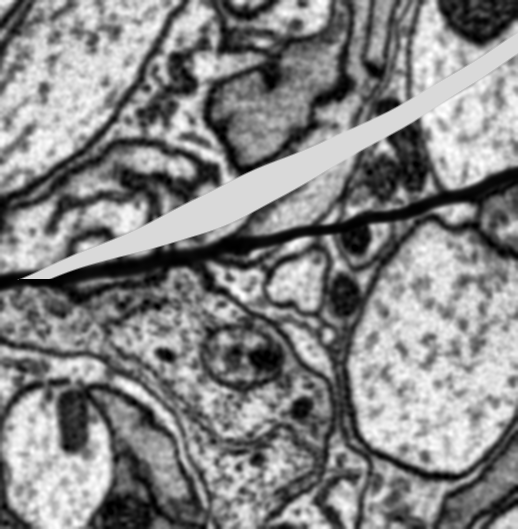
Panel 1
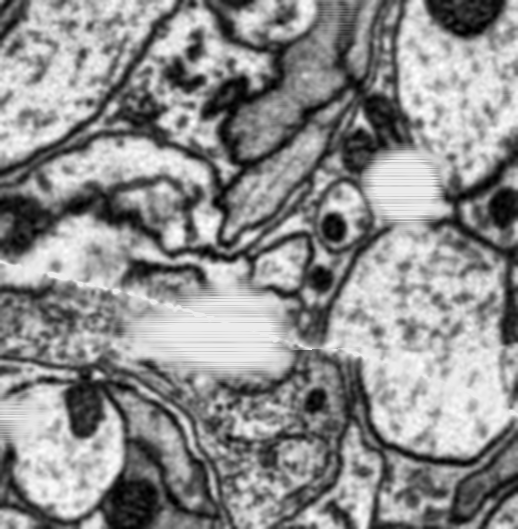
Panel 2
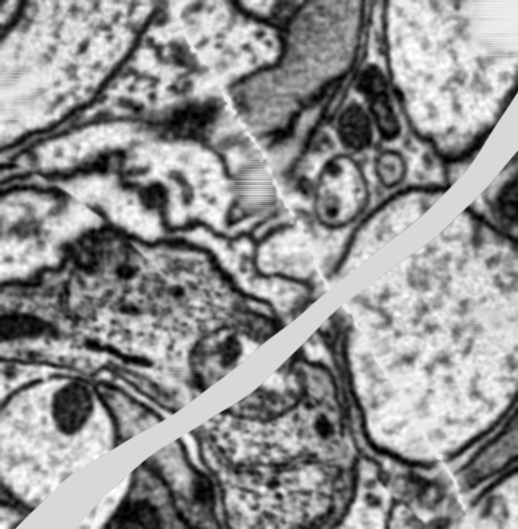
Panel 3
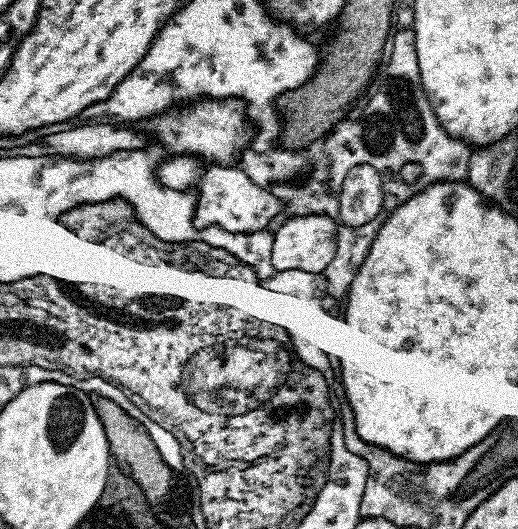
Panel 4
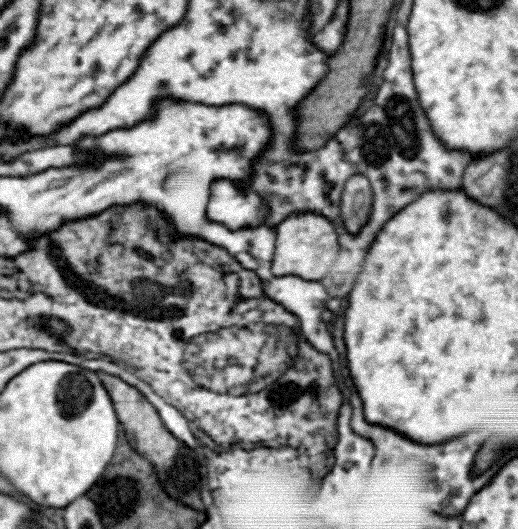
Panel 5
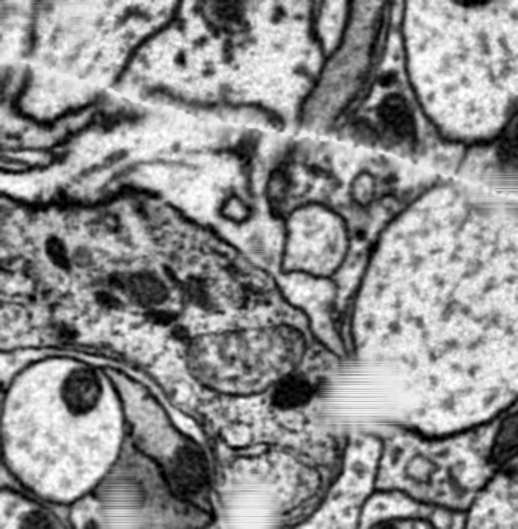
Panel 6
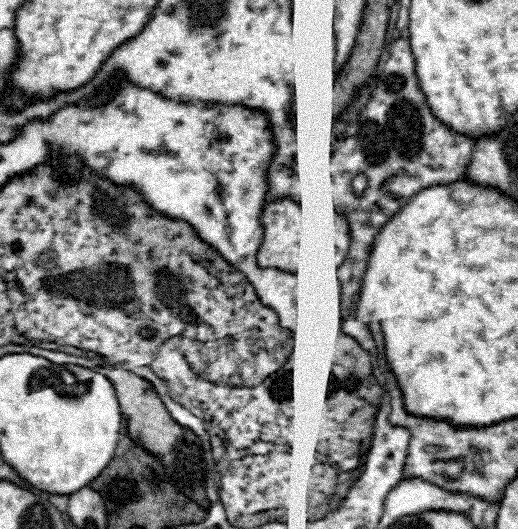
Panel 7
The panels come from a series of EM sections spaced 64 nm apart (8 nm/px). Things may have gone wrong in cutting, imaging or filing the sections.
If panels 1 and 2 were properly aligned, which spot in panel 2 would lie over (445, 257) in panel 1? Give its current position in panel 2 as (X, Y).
(425, 255)

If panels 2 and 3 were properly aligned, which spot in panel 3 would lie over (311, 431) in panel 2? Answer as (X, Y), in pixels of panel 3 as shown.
(321, 459)

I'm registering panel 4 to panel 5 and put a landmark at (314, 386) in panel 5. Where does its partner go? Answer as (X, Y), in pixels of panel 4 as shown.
(310, 402)

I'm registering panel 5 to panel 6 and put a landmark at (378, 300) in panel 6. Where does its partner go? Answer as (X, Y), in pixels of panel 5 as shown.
(372, 299)

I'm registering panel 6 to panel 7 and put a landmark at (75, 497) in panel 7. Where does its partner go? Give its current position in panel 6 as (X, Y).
(78, 501)

